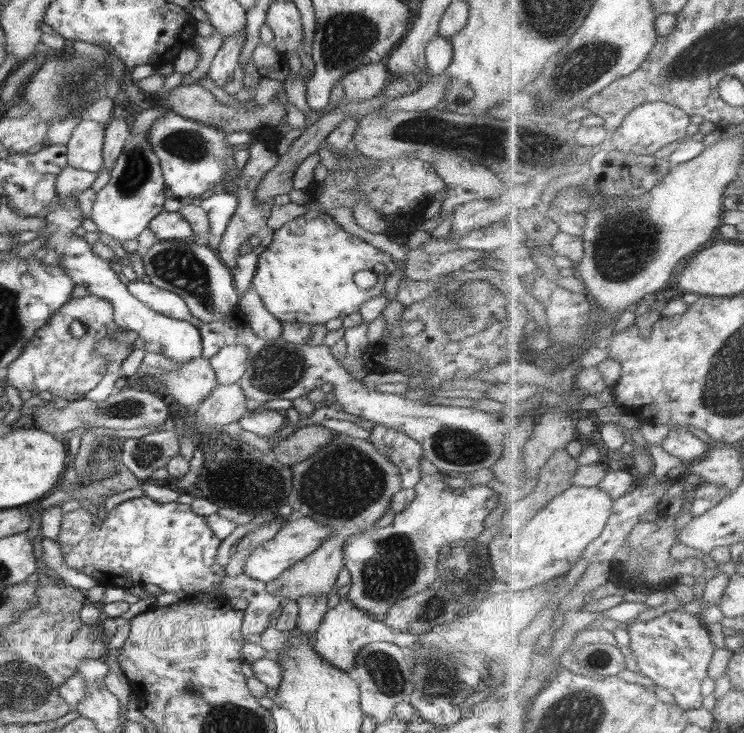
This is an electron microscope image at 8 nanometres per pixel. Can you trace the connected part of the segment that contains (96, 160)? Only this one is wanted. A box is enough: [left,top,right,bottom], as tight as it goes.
[66,117,105,173]

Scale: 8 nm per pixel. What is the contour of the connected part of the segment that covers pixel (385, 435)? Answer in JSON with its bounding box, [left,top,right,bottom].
[368,424,424,488]

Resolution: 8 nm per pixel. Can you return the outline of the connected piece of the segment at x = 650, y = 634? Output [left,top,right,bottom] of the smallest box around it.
[627,609,716,710]

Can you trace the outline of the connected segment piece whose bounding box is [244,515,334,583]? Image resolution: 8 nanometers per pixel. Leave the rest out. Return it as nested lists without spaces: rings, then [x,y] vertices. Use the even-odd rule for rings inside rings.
[[[301,516],[292,520],[292,522],[286,522],[278,534],[264,542],[261,546],[258,546],[256,550],[252,550],[251,554],[246,557],[244,561],[244,574],[254,578],[254,580],[260,580],[262,582],[270,582],[277,579],[284,571],[289,570],[290,566],[300,562],[308,556],[308,554],[316,551],[324,541],[326,537],[332,535],[332,528],[322,524],[322,522],[316,522],[312,518]]]

